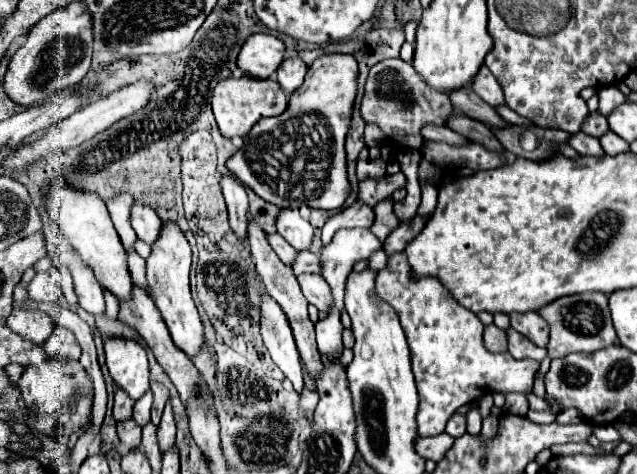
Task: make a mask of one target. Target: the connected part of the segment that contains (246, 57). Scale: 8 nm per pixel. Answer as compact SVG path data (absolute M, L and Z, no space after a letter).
M256 34L244 42L236 60L238 68L252 78L270 78L284 60L284 44L270 34Z

